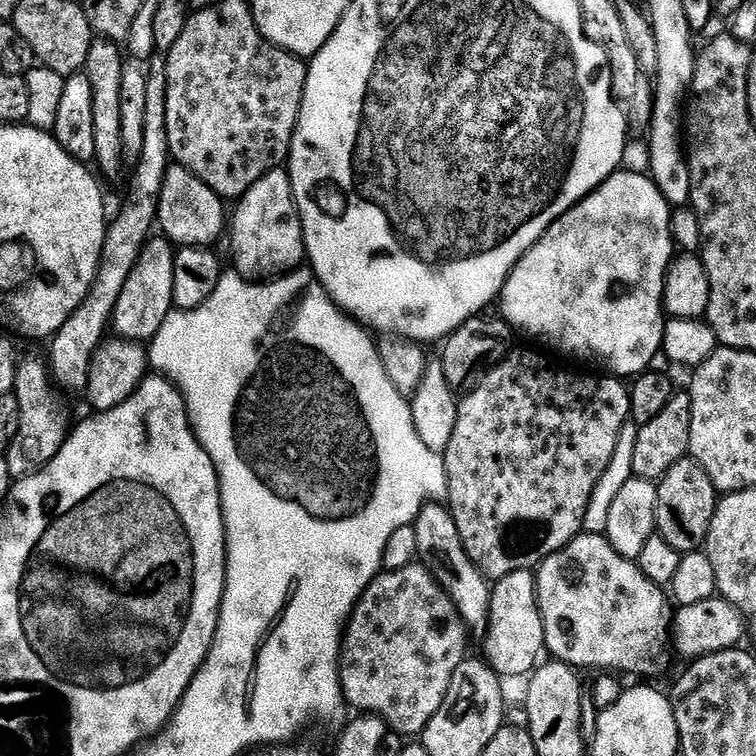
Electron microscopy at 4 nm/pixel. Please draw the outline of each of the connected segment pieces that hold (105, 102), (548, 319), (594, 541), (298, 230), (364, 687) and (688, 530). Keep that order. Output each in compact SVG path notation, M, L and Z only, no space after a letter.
M93 39L82 71L90 78L90 90L94 90L94 164L100 167L101 177L118 175L120 167L126 164L122 152L122 74L126 57L120 48L115 40Z
M617 170L608 180L603 180L598 187L579 200L566 214L562 214L542 234L542 238L528 253L514 266L514 270L504 283L504 289L500 291L498 305L502 311L503 319L508 321L508 327L517 333L528 332L532 340L545 344L549 353L557 352L568 360L581 360L584 364L597 364L597 369L603 370L607 375L617 378L635 378L653 367L652 359L661 355L663 346L663 332L666 321L664 310L664 281L674 261L672 254L672 216L667 198L658 190L651 175L639 176L623 170Z
M581 534L575 536L571 542L561 552L556 552L550 558L546 558L540 563L539 568L535 569L536 574L536 601L538 610L542 616L542 626L544 627L544 646L547 655L553 660L561 660L563 664L570 664L577 670L583 668L609 668L609 673L620 674L616 672L637 672L640 676L648 676L656 667L659 666L662 658L661 654L666 646L670 644L670 629L674 619L673 609L668 609L670 605L669 597L661 585L654 584L642 574L639 563L635 560L628 560L608 541L604 534Z
M283 167L258 178L258 182L254 182L254 186L250 186L250 190L246 190L246 194L240 197L235 208L236 213L230 216L235 275L243 280L267 282L299 269L305 263L300 212L292 196L292 180Z
M414 562L397 572L381 571L368 583L367 588L360 595L359 600L356 601L356 607L352 609L352 615L348 617L344 625L340 642L340 689L344 692L345 705L349 709L357 708L355 711L360 714L379 716L385 725L400 737L419 737L423 733L424 727L430 722L430 718L434 718L434 714L438 714L438 706L442 706L442 702L446 698L446 690L450 686L450 678L454 674L454 670L458 670L460 663L466 659L467 652L464 652L468 648L466 634L468 634L466 625L460 619L460 615L456 613L456 608L452 605L452 599L445 594L444 589L440 587L439 580L432 575L423 563Z
M685 458L674 462L670 470L656 484L656 531L655 535L666 538L674 550L699 552L707 545L710 522L716 513L718 493L710 474L698 466L698 462Z

